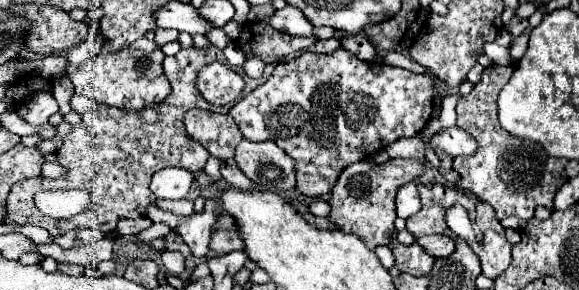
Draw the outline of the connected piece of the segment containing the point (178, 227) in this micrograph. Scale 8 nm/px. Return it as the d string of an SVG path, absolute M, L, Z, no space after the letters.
M210 199L202 213L194 213L194 215L188 215L188 217L168 213L168 211L162 211L156 205L152 205L152 207L148 207L148 211L144 211L144 215L148 219L152 219L154 223L166 223L172 231L180 233L184 243L188 243L194 257L206 257L210 233L214 229L216 215L218 215L216 213L218 205L220 203L216 199Z

